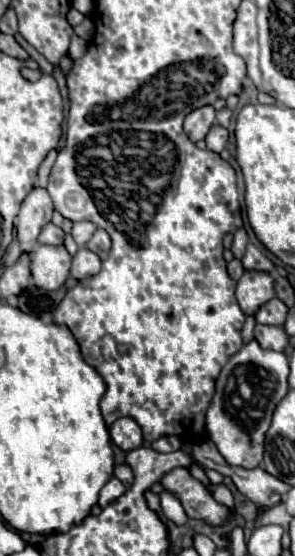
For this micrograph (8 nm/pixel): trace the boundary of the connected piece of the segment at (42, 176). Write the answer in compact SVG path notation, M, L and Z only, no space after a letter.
M51 150L38 169L38 185L42 188L47 188L49 175L51 173L52 165L56 160L58 151Z

